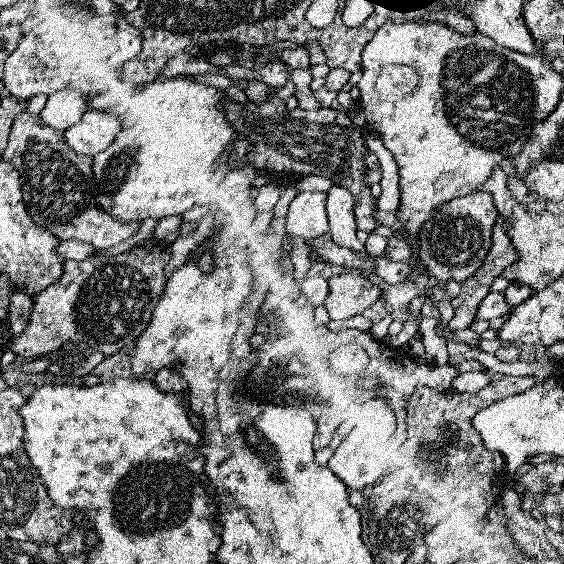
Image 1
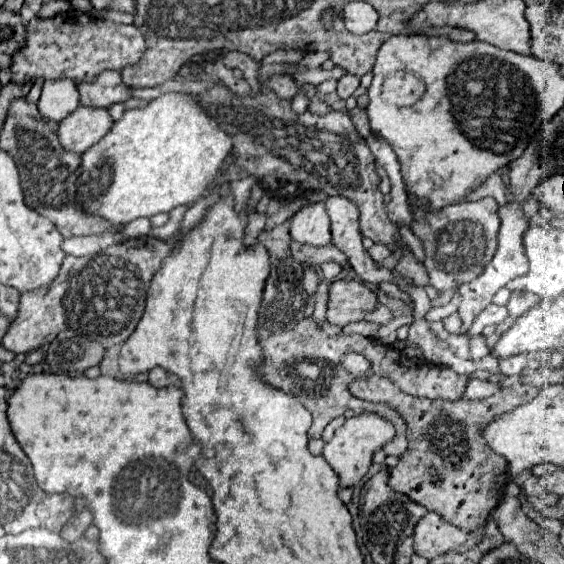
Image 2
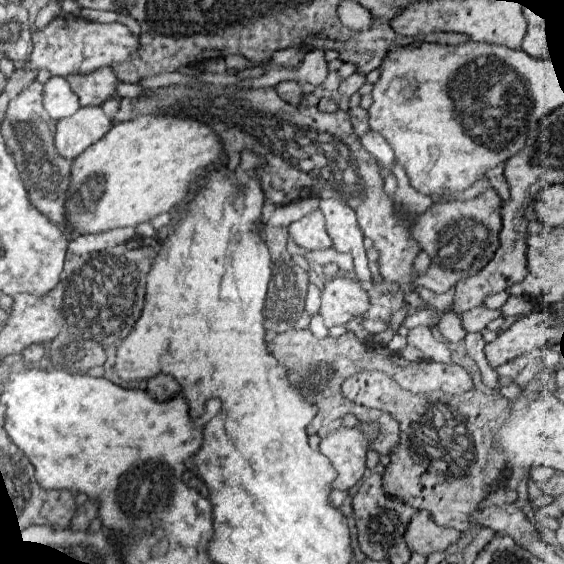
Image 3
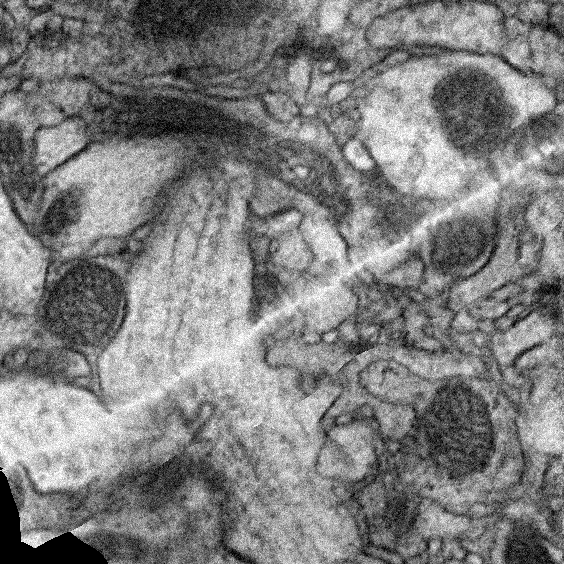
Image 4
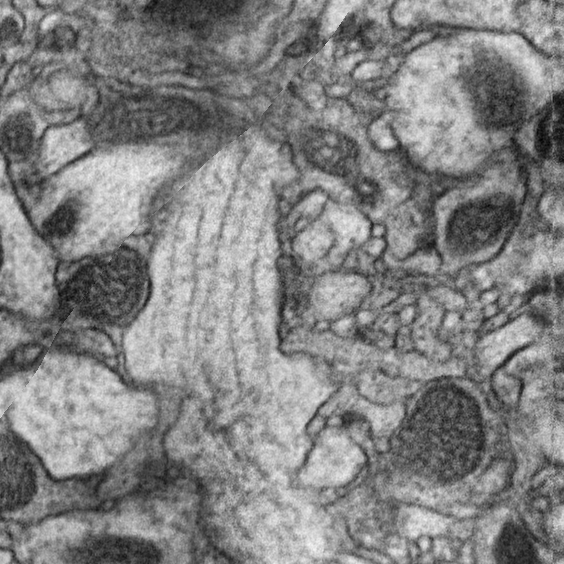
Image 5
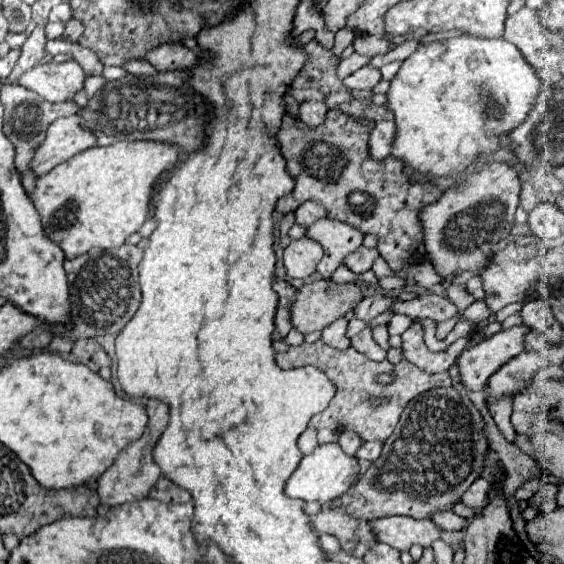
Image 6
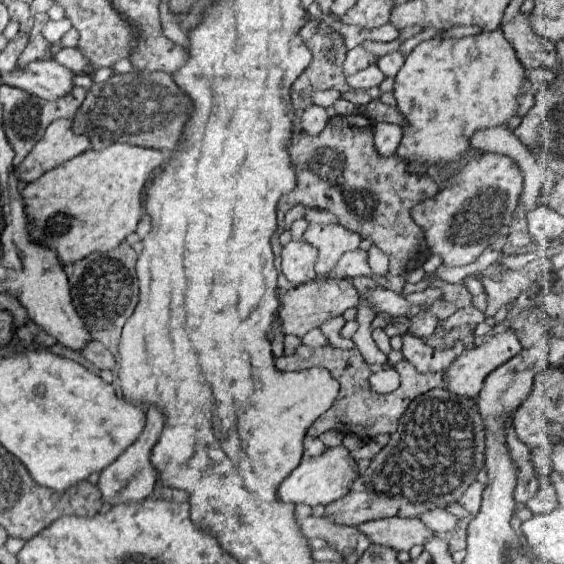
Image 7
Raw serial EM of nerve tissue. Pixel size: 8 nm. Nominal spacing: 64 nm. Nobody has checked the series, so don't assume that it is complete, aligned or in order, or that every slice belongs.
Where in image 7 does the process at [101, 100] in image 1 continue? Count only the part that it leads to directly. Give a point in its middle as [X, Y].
[48, 80]

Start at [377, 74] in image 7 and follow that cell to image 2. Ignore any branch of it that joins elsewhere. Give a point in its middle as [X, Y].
[349, 84]

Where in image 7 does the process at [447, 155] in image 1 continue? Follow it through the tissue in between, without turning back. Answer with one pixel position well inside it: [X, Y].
[449, 88]

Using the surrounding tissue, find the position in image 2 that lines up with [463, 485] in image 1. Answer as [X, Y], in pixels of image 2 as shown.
[470, 490]

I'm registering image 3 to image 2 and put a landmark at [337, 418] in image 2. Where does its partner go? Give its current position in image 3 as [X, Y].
[337, 418]

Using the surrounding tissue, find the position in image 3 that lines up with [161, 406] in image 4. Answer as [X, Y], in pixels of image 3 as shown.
[169, 404]

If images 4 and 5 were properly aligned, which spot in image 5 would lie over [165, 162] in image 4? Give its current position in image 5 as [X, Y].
[174, 162]

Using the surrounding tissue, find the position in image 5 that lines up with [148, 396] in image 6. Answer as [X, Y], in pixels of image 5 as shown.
[156, 386]

